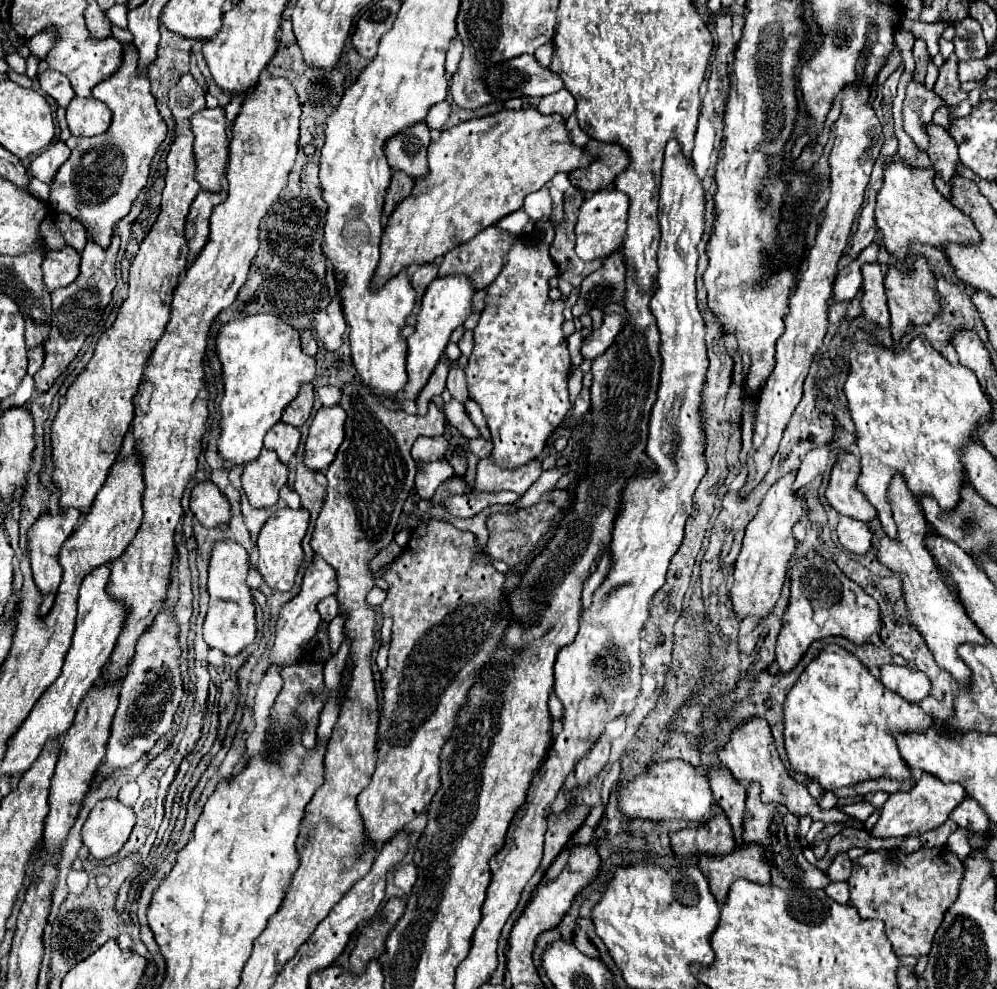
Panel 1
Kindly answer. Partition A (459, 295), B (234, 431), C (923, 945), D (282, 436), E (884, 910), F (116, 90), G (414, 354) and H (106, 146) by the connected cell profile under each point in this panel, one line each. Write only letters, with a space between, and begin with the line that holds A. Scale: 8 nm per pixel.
A G
B
C E
D
F H

